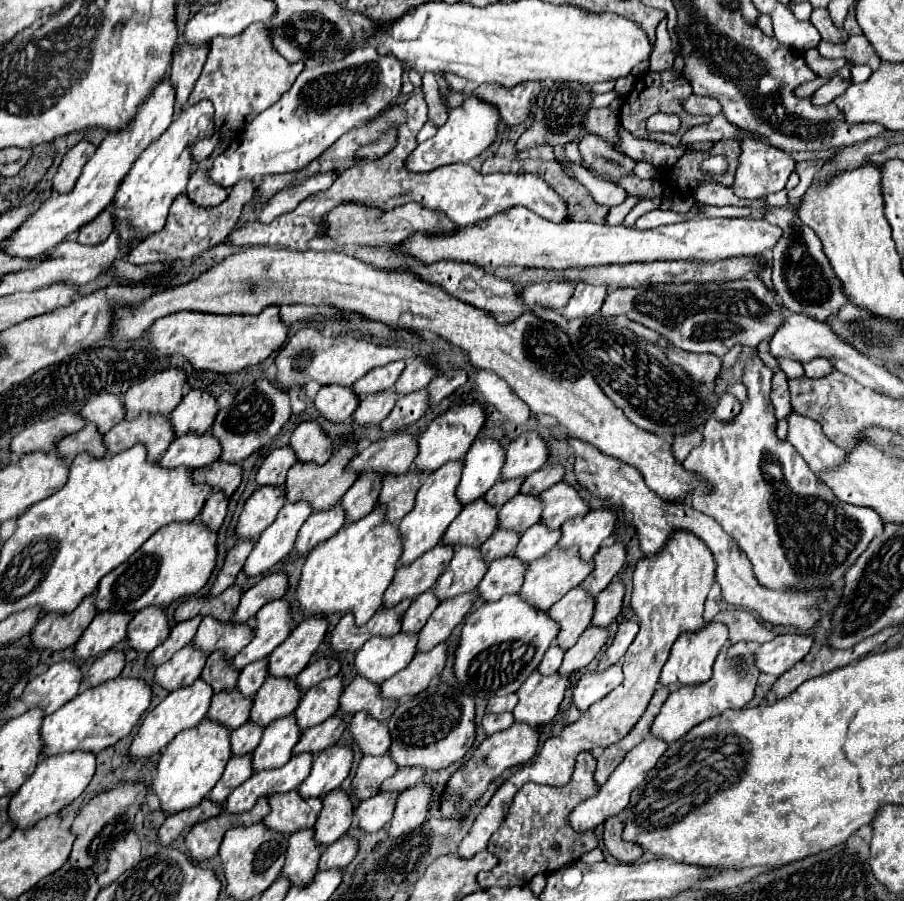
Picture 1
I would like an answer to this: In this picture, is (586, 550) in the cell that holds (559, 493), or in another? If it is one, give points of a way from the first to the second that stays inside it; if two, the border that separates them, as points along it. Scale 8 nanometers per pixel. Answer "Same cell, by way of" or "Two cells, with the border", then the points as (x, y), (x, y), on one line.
Two cells, with the border (560, 529), (561, 525), (564, 522), (567, 522), (568, 520), (573, 520), (574, 518), (584, 517), (590, 511)

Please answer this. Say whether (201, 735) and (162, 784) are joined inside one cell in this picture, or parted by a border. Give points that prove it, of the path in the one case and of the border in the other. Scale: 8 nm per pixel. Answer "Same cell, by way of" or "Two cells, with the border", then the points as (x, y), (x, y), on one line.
Same cell, by way of (188, 759)

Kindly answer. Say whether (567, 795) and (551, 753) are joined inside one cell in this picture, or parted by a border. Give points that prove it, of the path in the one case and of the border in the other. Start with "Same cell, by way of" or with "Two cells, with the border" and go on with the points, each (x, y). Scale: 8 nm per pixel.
Two cells, with the border (512, 804), (516, 792), (519, 792), (524, 784), (533, 782), (553, 787), (562, 787), (568, 784), (572, 779), (578, 754), (590, 751)

